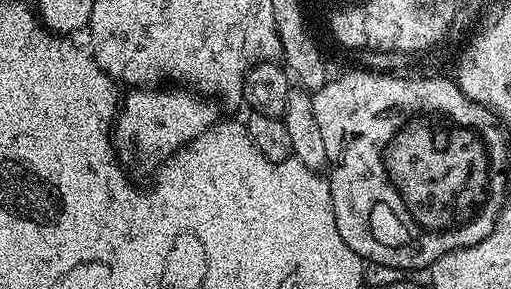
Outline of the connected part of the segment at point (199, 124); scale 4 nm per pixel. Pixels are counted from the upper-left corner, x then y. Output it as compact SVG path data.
M136 88L125 93L111 133L120 165L129 171L140 166L142 173L151 175L183 146L217 125L216 106L187 88Z

